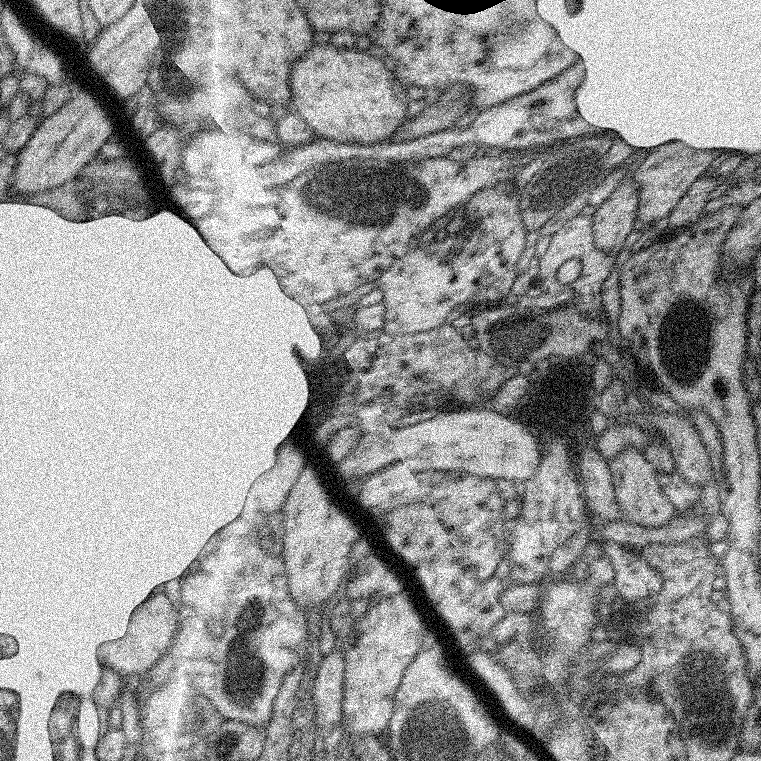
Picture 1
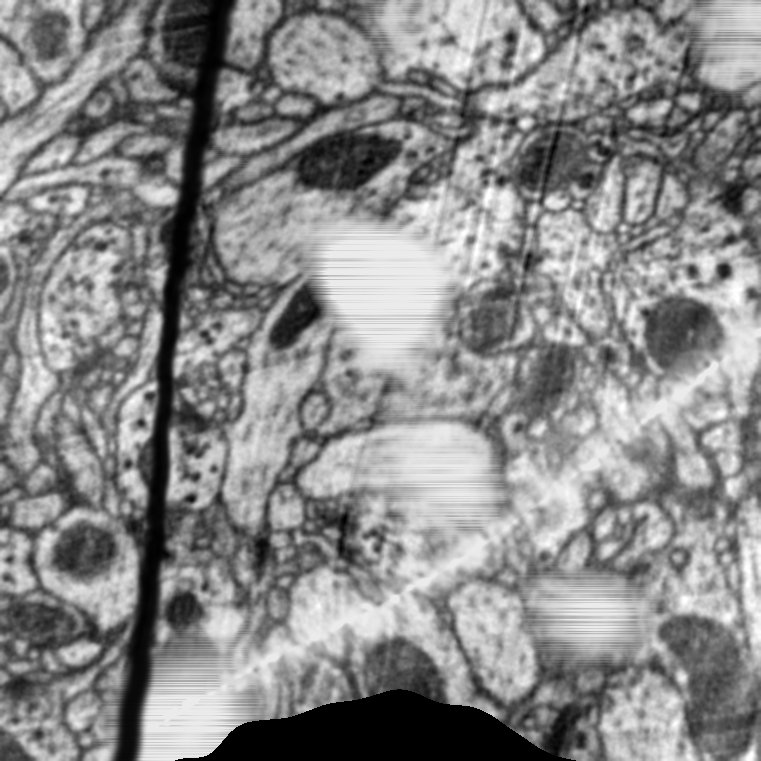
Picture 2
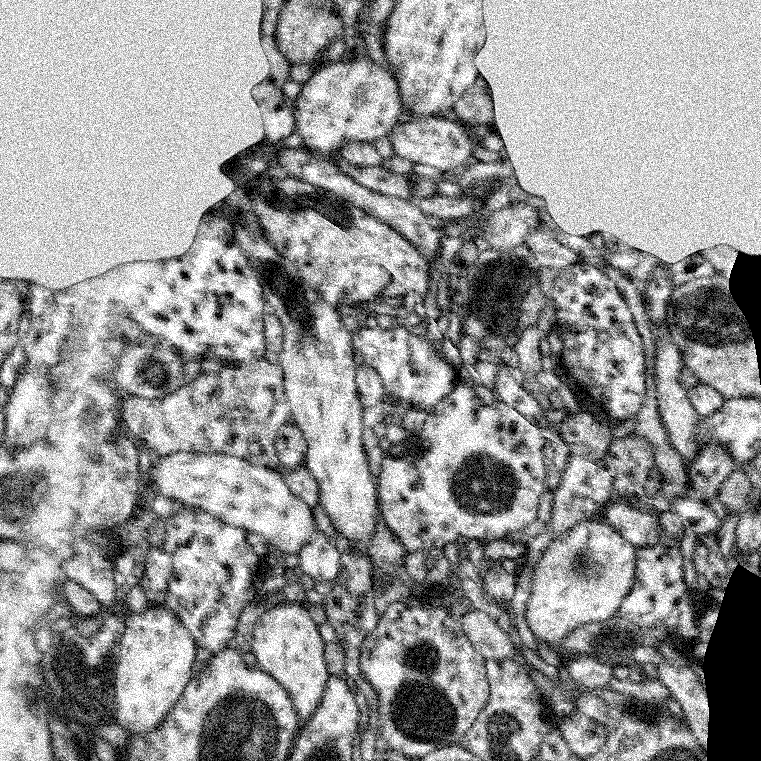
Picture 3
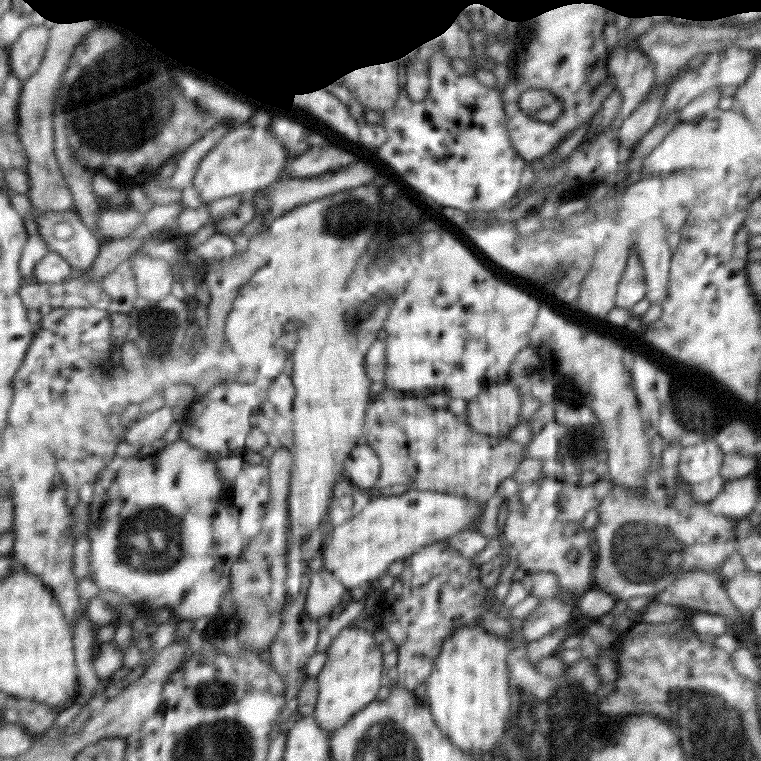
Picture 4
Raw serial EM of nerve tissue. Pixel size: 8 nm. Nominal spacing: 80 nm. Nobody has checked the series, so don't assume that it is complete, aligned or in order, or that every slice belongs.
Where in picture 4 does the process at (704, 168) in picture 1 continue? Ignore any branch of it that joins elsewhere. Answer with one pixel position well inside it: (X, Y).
(631, 289)

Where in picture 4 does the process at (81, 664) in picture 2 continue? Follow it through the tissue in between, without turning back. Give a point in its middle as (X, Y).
(10, 740)

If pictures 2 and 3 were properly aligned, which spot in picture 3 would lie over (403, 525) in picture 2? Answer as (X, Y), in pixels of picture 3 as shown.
(208, 554)

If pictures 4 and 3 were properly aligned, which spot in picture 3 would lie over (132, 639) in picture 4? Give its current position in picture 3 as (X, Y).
(486, 570)

